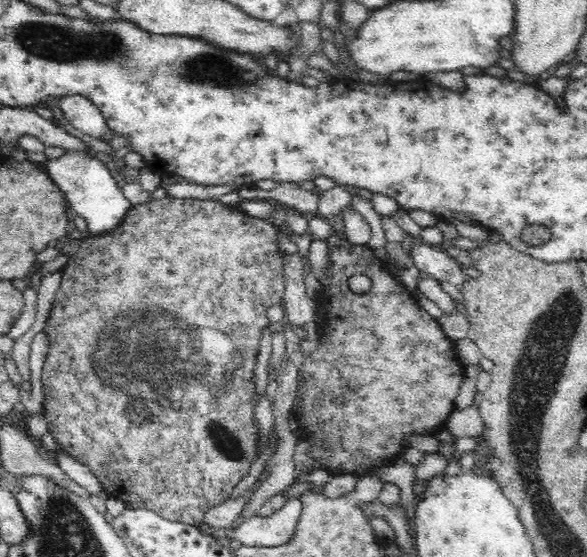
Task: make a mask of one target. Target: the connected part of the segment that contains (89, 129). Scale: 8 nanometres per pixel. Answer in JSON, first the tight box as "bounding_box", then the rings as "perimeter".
{"bounding_box":[58,94,108,139],"perimeter":[[[73,94],[59,99],[58,103],[65,118],[72,122],[73,128],[83,132],[83,134],[101,139],[101,135],[108,124],[101,110],[93,105],[91,99]]]}

